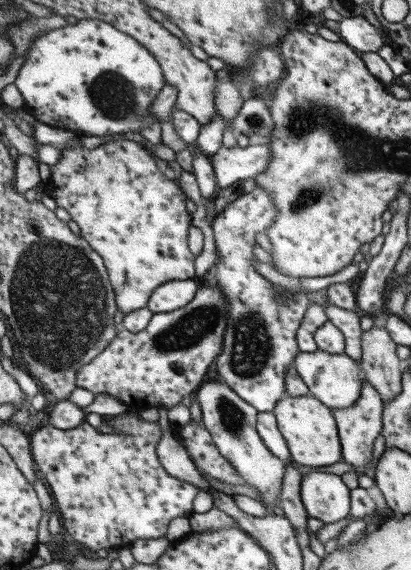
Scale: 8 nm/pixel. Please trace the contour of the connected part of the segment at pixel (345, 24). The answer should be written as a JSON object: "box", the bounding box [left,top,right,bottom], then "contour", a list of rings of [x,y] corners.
{"box":[338,16,385,53],"contour":[[[363,16],[341,18],[338,23],[340,40],[357,53],[377,52],[385,45],[381,35]]]}

